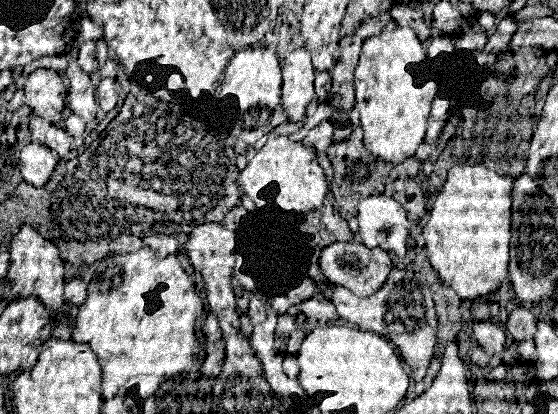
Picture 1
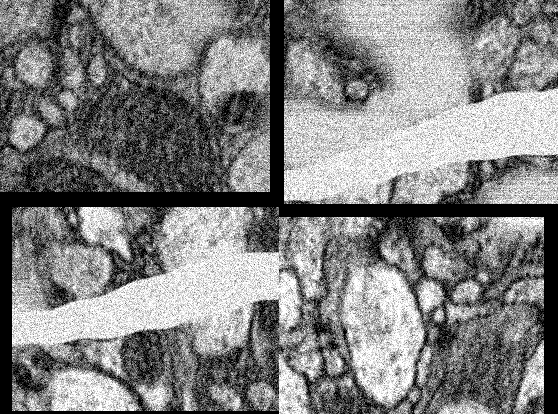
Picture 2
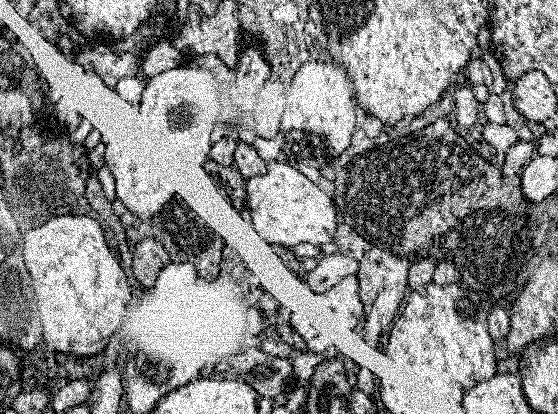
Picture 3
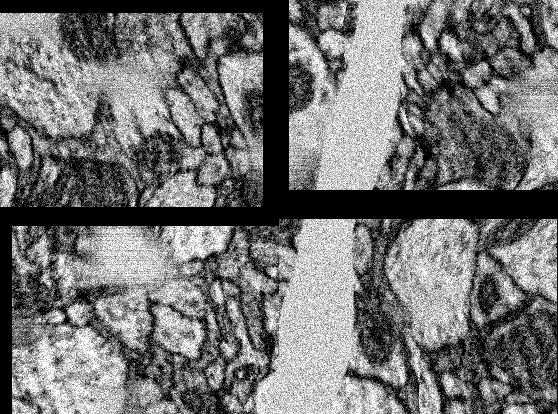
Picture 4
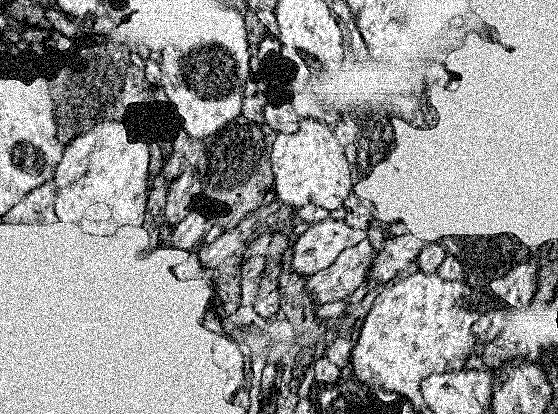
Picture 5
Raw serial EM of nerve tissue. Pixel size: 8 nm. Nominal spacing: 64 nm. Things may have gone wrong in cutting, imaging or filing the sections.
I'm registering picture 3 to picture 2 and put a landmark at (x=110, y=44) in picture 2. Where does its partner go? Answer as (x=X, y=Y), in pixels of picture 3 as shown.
(x=452, y=84)

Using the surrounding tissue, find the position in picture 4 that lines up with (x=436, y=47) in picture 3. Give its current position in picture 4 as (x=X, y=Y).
(x=15, y=85)

